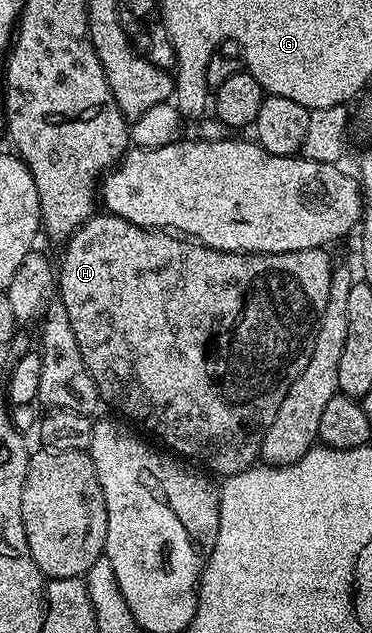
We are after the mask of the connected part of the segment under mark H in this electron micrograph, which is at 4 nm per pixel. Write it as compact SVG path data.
M109 213L91 215L88 222L80 224L70 234L63 247L66 248L62 251L62 260L57 260L56 263L56 291L59 296L62 294L61 310L65 311L72 325L72 333L76 333L80 357L84 359L86 372L96 385L99 400L105 406L107 403L108 406L115 407L119 416L127 415L122 417L131 424L139 423L134 425L155 431L175 456L185 457L187 460L195 459L190 460L195 464L203 463L198 465L215 476L235 475L255 466L262 449L262 438L278 415L280 401L284 401L288 389L292 389L292 381L300 377L304 365L308 365L308 357L312 357L314 341L311 328L306 328L306 303L314 309L321 309L330 299L332 262L325 255L327 252L321 247L271 255L217 251L189 237L166 229L137 227Z

